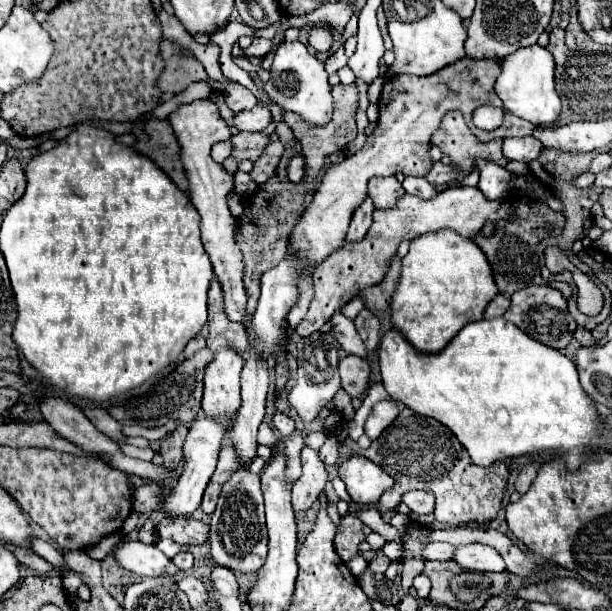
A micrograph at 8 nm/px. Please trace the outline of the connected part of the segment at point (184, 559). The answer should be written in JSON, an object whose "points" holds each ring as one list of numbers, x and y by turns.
{"points":[[181,551,181,553,177,553,173,557,173,563,179,569,179,573,183,573,183,571,187,571,193,565,193,555,189,551]]}

